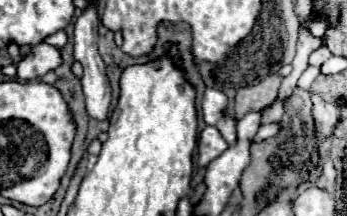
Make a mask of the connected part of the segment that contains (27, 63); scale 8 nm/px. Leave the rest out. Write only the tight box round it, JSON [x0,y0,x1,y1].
[17,42,61,82]

